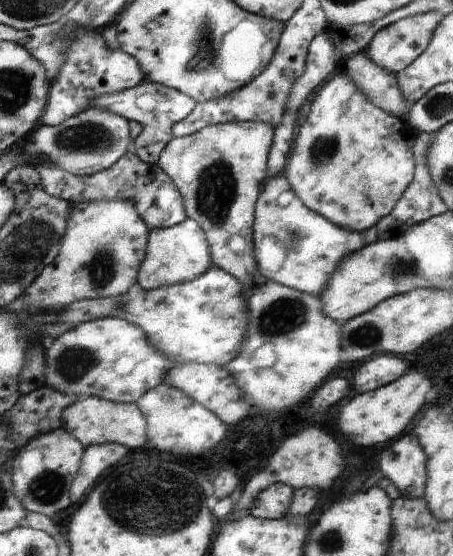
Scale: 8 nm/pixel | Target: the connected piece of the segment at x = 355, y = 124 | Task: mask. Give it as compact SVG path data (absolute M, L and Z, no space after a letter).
M338 70L308 103L303 126L295 136L284 176L292 192L308 210L337 227L364 233L387 217L411 184L416 170L415 144L418 131L405 117L386 114L360 92L360 88Z

